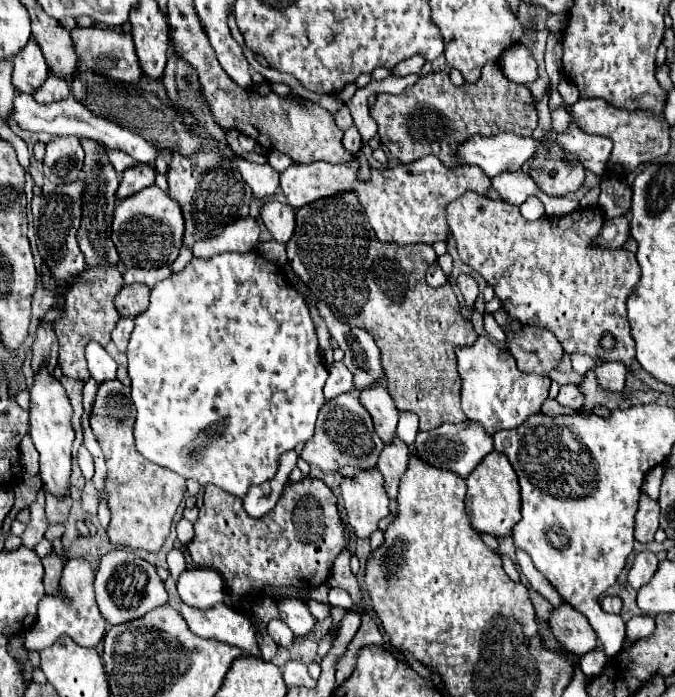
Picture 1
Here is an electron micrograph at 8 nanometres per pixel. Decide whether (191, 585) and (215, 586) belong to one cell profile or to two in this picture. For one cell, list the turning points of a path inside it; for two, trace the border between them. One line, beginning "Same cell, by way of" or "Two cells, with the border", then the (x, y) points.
Same cell, by way of (203, 579)

